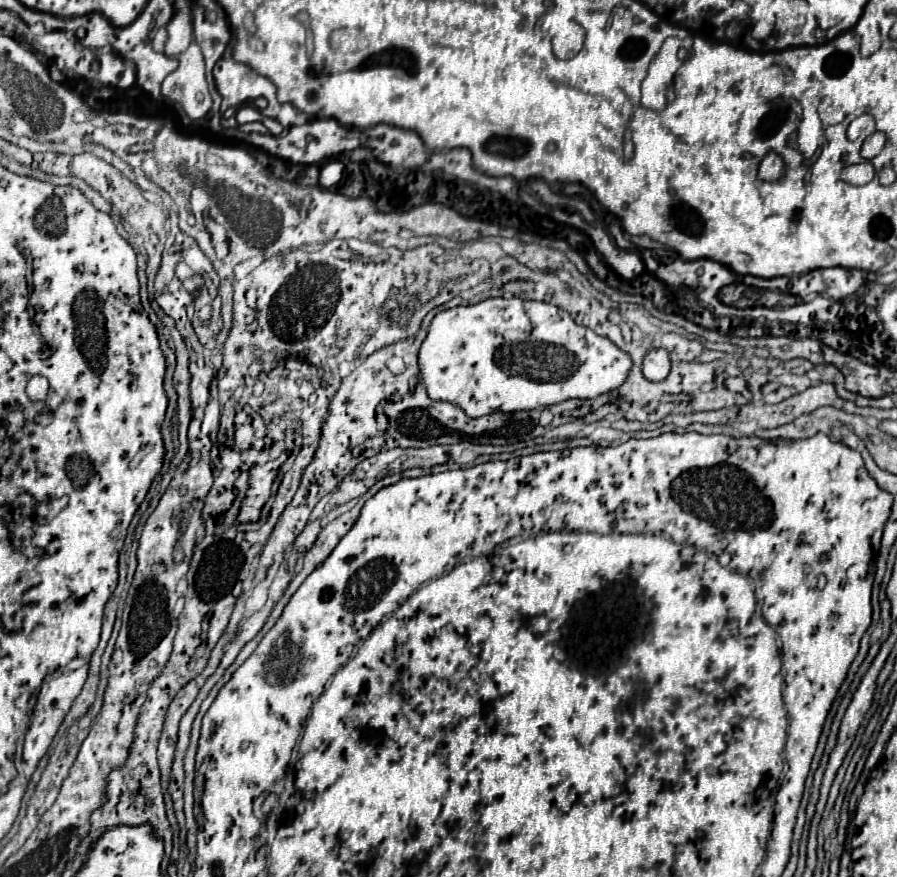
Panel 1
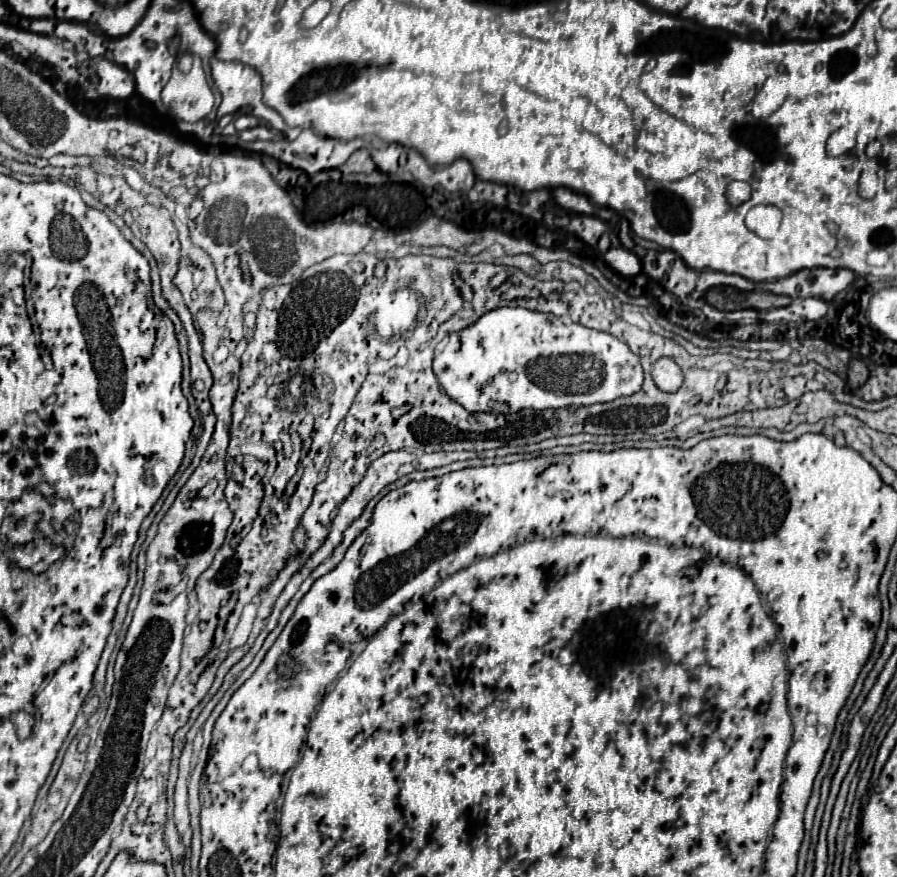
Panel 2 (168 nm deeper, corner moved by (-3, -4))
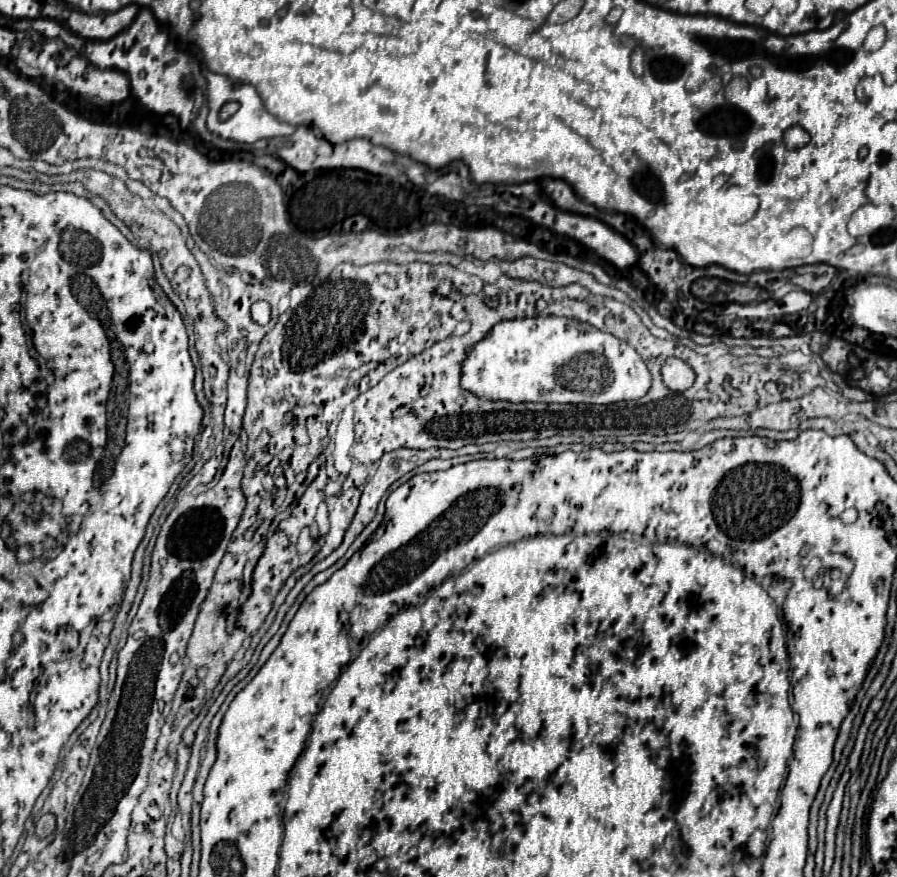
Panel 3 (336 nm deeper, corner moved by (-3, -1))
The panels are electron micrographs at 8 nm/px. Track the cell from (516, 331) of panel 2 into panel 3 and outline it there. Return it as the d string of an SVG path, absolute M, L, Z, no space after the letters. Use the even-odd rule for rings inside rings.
M525 317L497 323L463 363L461 387L493 401L597 403L641 399L651 387L651 373L637 351L589 323L567 317Z

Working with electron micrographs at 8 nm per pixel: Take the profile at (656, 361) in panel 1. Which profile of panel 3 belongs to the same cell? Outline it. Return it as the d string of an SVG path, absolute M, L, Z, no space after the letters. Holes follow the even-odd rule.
M669 357L661 369L663 373L663 381L669 389L673 391L685 391L693 385L695 381L695 371L681 359L677 357Z

